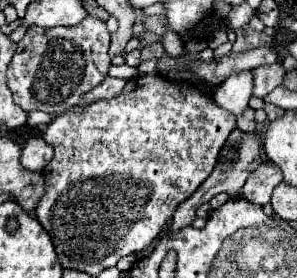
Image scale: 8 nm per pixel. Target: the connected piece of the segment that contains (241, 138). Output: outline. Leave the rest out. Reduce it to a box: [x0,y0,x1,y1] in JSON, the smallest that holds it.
[171,130,261,232]

